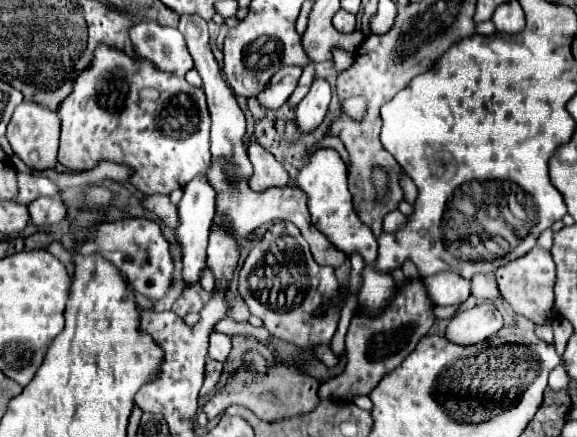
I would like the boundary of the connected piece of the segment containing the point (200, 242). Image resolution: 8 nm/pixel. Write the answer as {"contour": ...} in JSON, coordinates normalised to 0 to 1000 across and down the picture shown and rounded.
{"contour":[[[340,405],[319,428],[319,446],[312,465],[305,469],[308,478],[308,519],[302,524],[305,551],[312,556],[315,570],[315,638],[322,657],[336,652],[347,643],[347,625],[357,611],[357,561],[360,561],[360,538],[371,501],[371,432],[364,428],[357,405]]]}

